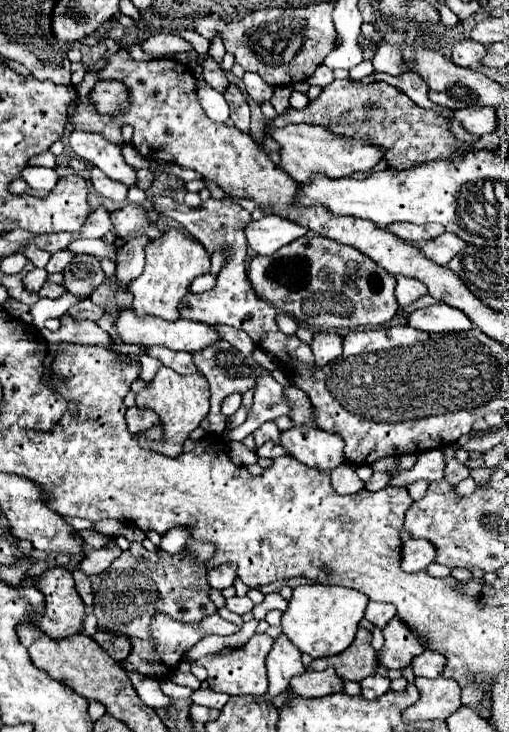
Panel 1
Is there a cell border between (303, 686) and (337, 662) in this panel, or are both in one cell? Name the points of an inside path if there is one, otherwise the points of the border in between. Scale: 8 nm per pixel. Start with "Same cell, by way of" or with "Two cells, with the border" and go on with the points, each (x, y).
Two cells, with the border (309, 668), (313, 671), (324, 671), (327, 667), (332, 667), (332, 670), (335, 670), (335, 673), (344, 680)

